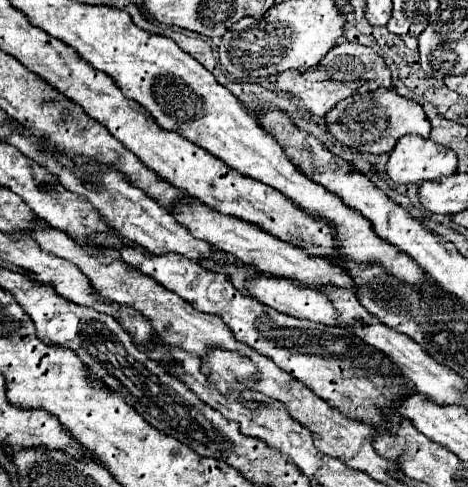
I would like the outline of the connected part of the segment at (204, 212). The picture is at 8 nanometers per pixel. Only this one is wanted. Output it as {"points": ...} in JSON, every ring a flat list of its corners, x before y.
{"points":[[193,199,191,203,183,203,181,209,177,213,173,213,173,215,177,217,177,221,183,227,187,227,193,233,193,237,209,241,213,247,217,247,217,249,221,249,225,253,235,255,243,263,255,265,263,273,273,273,273,275,279,275,279,277,291,277,291,279,303,281,303,283,337,285,337,287,345,287,345,289,353,289,355,291,353,279,347,275,347,271,341,269,339,265,331,263,329,259,309,257,305,253,305,249,293,247,293,245,289,245,289,243,285,243,285,241,281,241,281,239,277,239,277,237,273,237,269,233,263,233,261,229,257,229,251,223,245,223,245,221,235,219,235,217,221,215,221,213,217,213,215,209,207,207,201,201]]}

